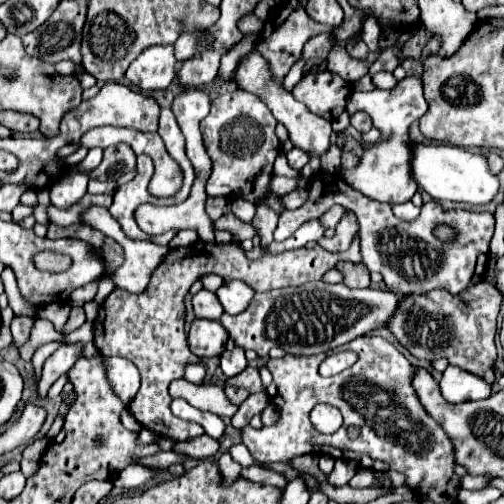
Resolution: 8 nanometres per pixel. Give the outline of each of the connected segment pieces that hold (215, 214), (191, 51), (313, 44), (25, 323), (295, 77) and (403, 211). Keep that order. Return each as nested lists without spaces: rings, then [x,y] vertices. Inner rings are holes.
[[[216,197],[216,199],[208,199],[206,201],[206,213],[212,221],[220,219],[222,215],[230,213],[230,199],[222,199],[222,197]]]
[[[200,29],[194,33],[182,33],[178,37],[178,41],[174,43],[178,61],[186,61],[188,57],[194,57],[198,53],[198,35],[200,35]]]
[[[321,33],[321,35],[313,37],[306,43],[302,57],[304,59],[309,59],[310,57],[326,59],[331,48],[332,45],[329,43],[329,35],[327,33]]]
[[[16,315],[12,321],[12,337],[14,337],[14,345],[20,349],[28,339],[30,339],[30,329],[34,325],[34,317],[24,317],[24,315]]]
[[[298,61],[298,63],[292,67],[292,71],[284,77],[284,89],[292,91],[292,89],[296,87],[296,83],[302,79],[302,67],[304,67],[304,61]]]
[[[412,201],[404,203],[404,205],[394,205],[394,215],[396,217],[406,217],[406,221],[414,221],[420,215],[420,207],[416,207]]]

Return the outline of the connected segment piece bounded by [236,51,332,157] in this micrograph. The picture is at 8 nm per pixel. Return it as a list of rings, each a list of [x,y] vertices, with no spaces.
[[[250,51],[242,59],[242,65],[238,67],[238,73],[236,73],[236,83],[238,83],[240,89],[250,91],[250,93],[256,93],[258,97],[262,97],[262,101],[274,113],[276,121],[282,123],[288,129],[289,139],[294,143],[294,147],[306,151],[308,155],[318,155],[318,157],[328,151],[328,147],[330,147],[330,135],[332,135],[330,121],[324,121],[322,117],[316,117],[314,113],[310,113],[306,105],[298,103],[292,97],[292,93],[288,93],[288,91],[282,89],[282,83],[272,81],[272,75],[268,71],[268,63],[256,51]]]

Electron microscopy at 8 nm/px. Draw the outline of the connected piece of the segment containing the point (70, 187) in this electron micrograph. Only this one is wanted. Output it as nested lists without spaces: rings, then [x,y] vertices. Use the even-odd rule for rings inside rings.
[[[74,173],[68,179],[64,179],[62,183],[54,185],[50,189],[52,205],[58,209],[68,209],[68,207],[76,205],[76,201],[80,201],[80,197],[84,197],[84,193],[86,193],[86,183],[88,183],[88,177],[84,177],[82,173]]]

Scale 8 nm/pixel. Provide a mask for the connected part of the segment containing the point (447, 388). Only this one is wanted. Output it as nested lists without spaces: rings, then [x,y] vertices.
[[[448,365],[448,369],[442,373],[440,379],[440,393],[448,403],[464,403],[464,401],[486,399],[492,391],[484,379],[460,367]]]

